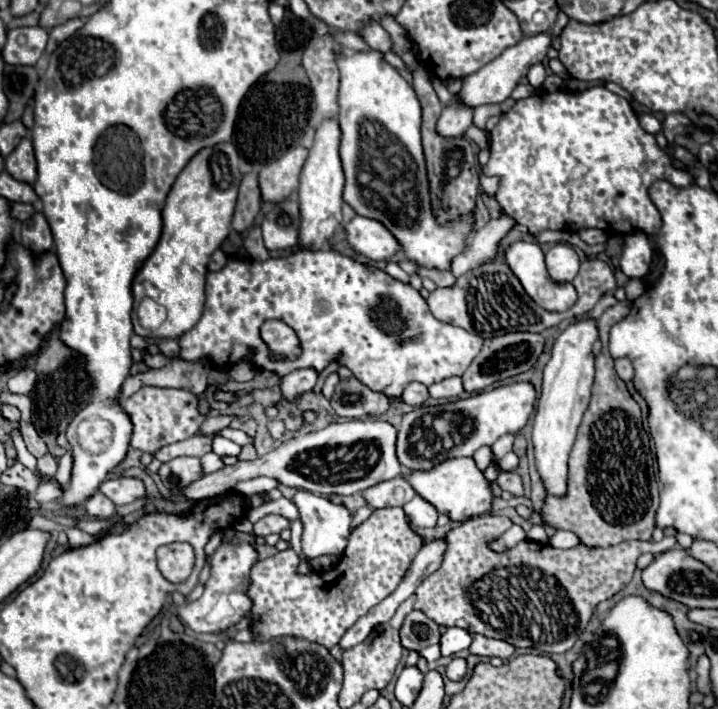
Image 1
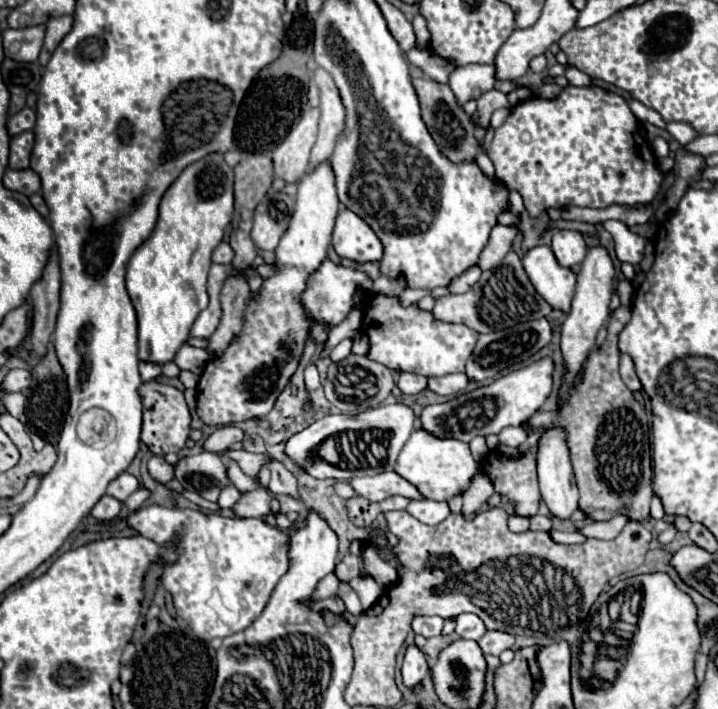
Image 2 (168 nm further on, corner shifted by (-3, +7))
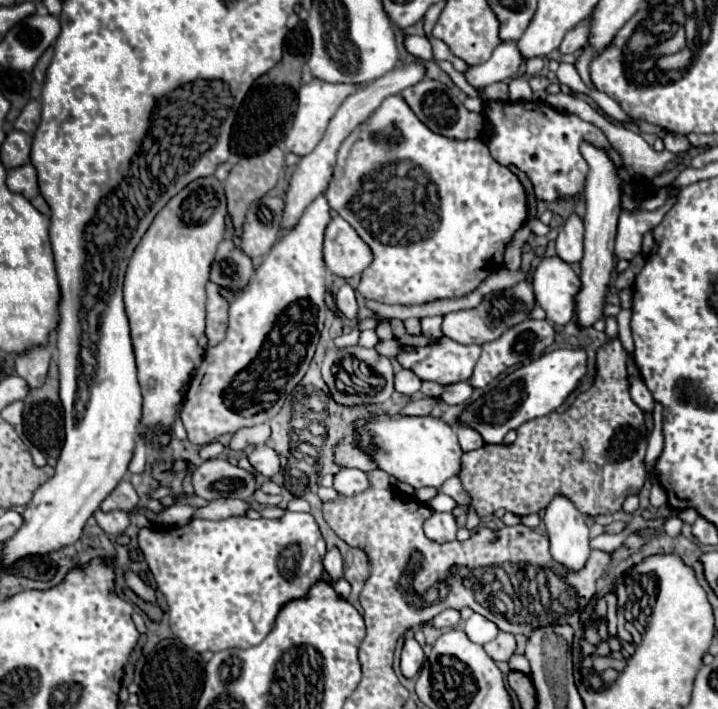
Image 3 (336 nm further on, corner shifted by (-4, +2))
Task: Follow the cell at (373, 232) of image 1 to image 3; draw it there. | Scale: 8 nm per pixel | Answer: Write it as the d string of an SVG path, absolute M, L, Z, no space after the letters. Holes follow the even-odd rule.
M340 215L332 217L326 227L322 257L326 267L344 279L360 275L372 263L370 247Z

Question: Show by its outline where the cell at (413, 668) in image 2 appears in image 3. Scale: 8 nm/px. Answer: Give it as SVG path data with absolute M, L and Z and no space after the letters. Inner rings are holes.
M414 637L406 639L404 647L402 647L402 661L400 661L402 675L404 677L416 677L420 667L422 667L422 663L424 663L424 651L422 651L422 647L416 643Z

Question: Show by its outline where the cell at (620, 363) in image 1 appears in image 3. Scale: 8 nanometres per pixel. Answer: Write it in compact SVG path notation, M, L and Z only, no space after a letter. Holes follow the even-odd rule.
M630 377L630 395L632 395L632 401L646 413L652 413L654 409L654 397L652 393L648 391L648 387L636 379L636 377Z

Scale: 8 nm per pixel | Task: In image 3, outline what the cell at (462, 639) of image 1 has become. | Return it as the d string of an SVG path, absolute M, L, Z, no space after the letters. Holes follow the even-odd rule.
M474 613L474 615L464 623L464 631L466 631L466 635L468 635L470 641L484 645L484 643L496 639L496 635L498 635L500 629L498 629L490 619L484 619L482 615L476 615L476 613Z

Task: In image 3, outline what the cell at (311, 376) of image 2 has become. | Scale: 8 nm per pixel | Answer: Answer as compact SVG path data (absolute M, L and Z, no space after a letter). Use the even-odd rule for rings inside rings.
M352 330L350 333L343 334L337 337L334 340L334 345L336 347L348 347L356 345L359 340L359 334L360 334L359 330Z

